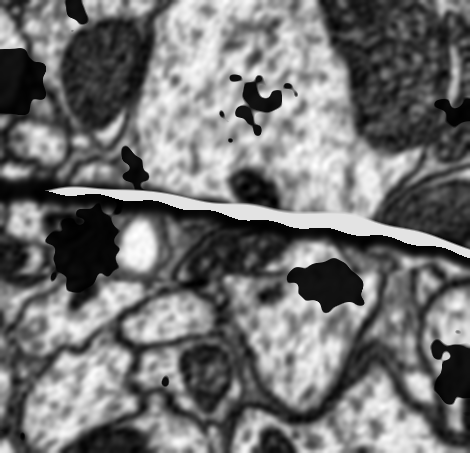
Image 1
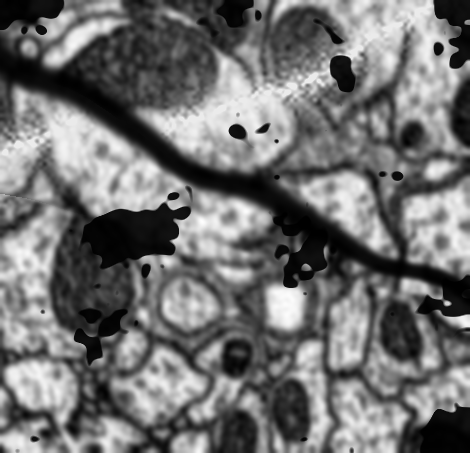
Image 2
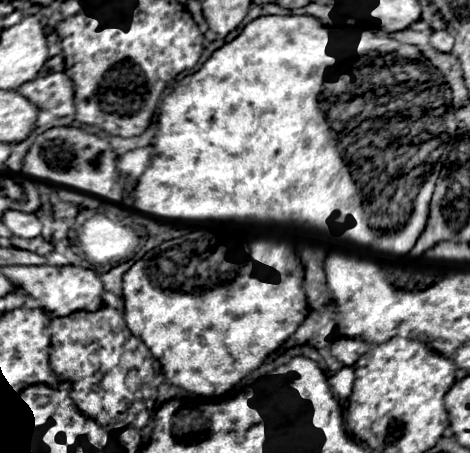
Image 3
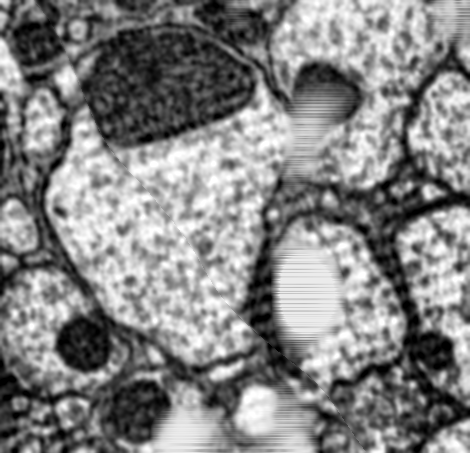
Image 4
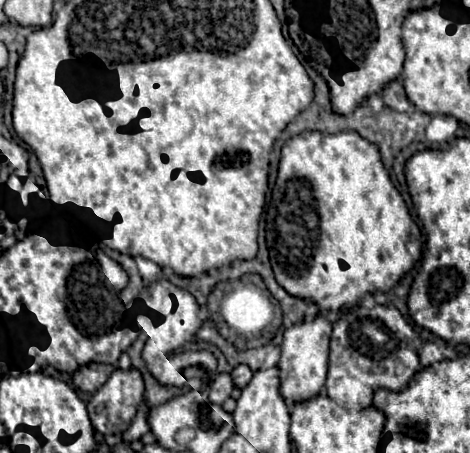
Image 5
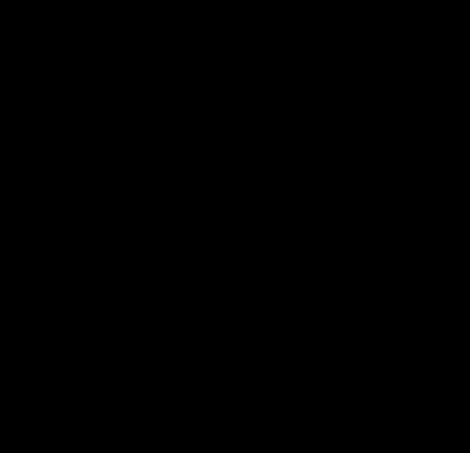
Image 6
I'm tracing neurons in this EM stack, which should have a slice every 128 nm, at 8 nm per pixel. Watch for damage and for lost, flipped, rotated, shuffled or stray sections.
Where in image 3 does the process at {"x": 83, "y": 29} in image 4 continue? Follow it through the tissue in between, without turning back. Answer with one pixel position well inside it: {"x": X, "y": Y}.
{"x": 442, "y": 42}

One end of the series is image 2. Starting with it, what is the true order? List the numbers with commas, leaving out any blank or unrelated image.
2, 1, 5, 3, 4

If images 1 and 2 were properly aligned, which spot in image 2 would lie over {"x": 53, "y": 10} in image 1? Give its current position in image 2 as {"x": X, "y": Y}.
{"x": 25, "y": 319}

